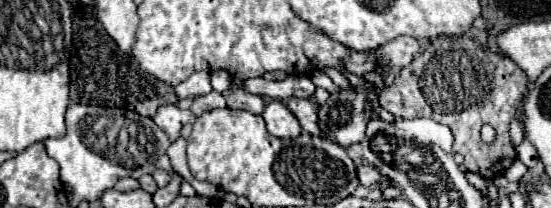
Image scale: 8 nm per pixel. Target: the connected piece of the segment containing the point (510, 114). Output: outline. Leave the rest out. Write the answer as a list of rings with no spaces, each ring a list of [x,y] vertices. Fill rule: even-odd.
[[[442,36],[432,38],[428,48],[420,52],[408,68],[404,68],[400,80],[396,80],[396,88],[380,90],[380,104],[394,116],[424,116],[446,124],[454,134],[452,150],[466,158],[466,168],[484,178],[496,178],[502,176],[516,160],[516,152],[508,136],[508,124],[522,106],[526,84],[526,72],[510,58],[486,50],[466,36]],[[482,124],[490,124],[496,130],[496,140],[492,144],[482,142]]]

